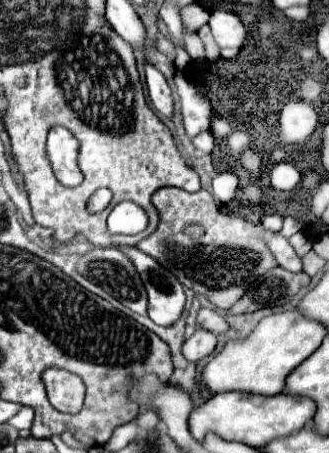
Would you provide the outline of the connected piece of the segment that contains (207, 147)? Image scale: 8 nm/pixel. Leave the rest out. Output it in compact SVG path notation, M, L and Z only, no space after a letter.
M201 131L199 135L195 135L193 137L193 145L197 149L201 149L203 153L211 153L211 149L213 149L213 135L211 135L211 131Z

